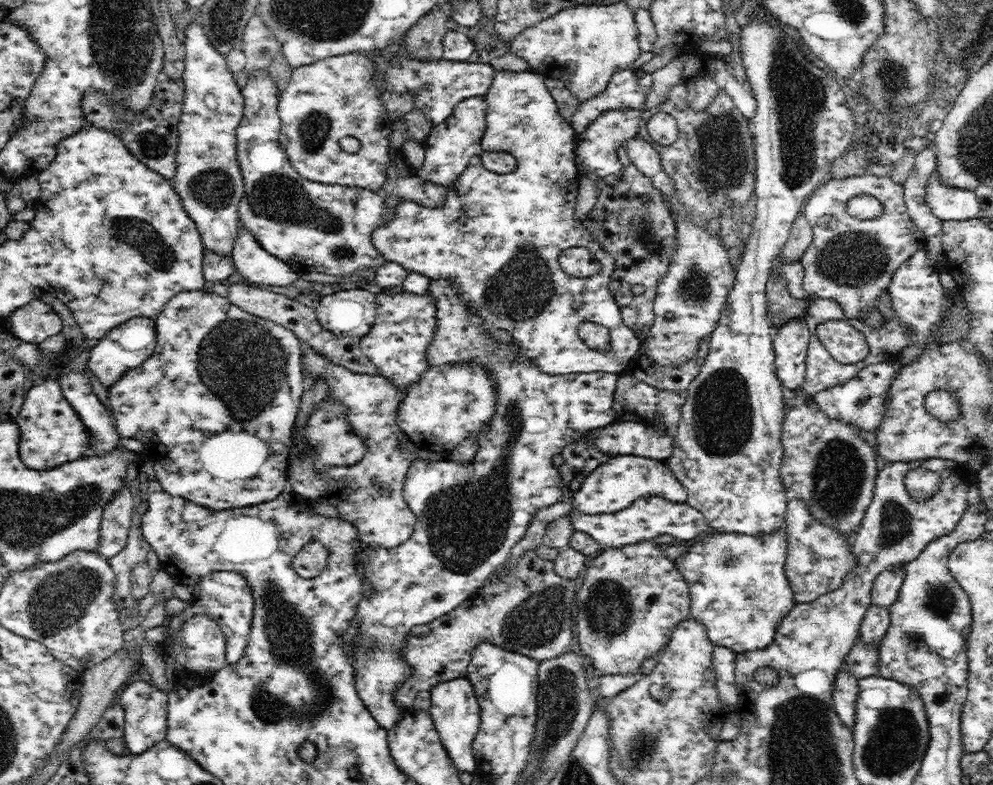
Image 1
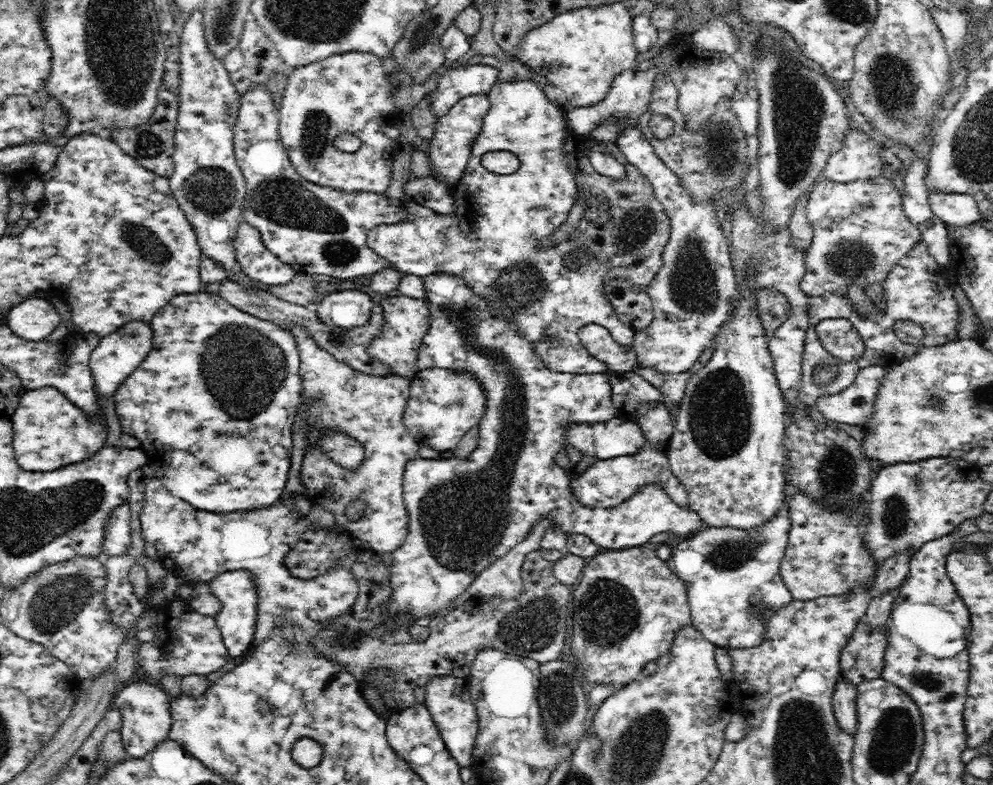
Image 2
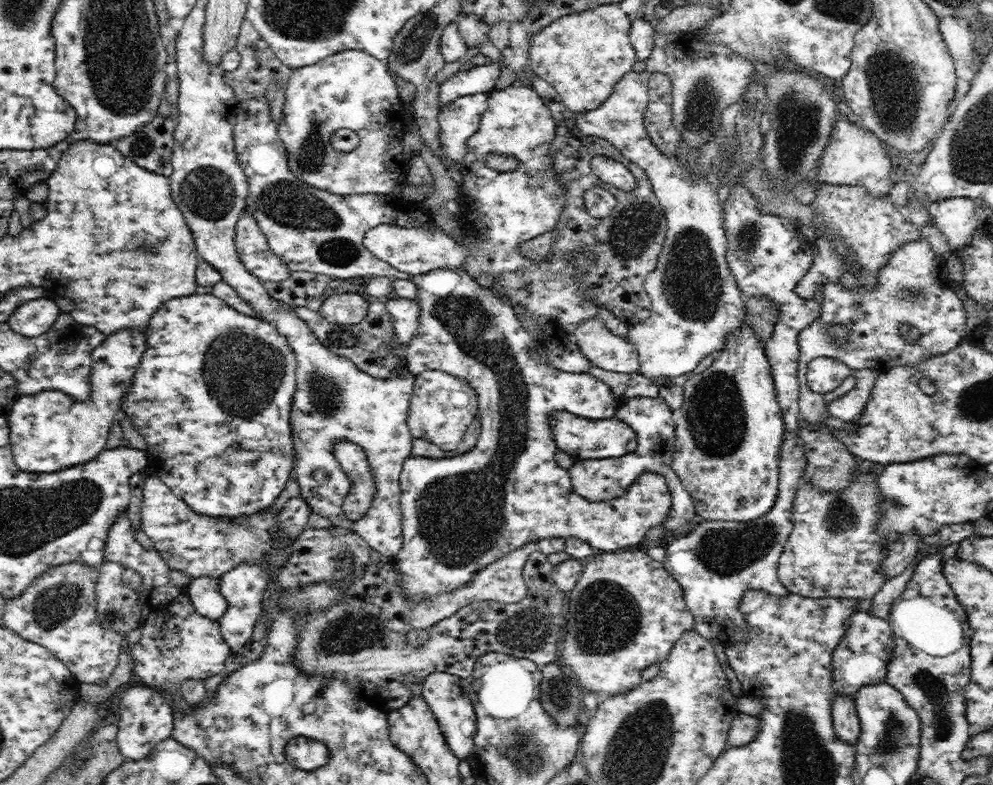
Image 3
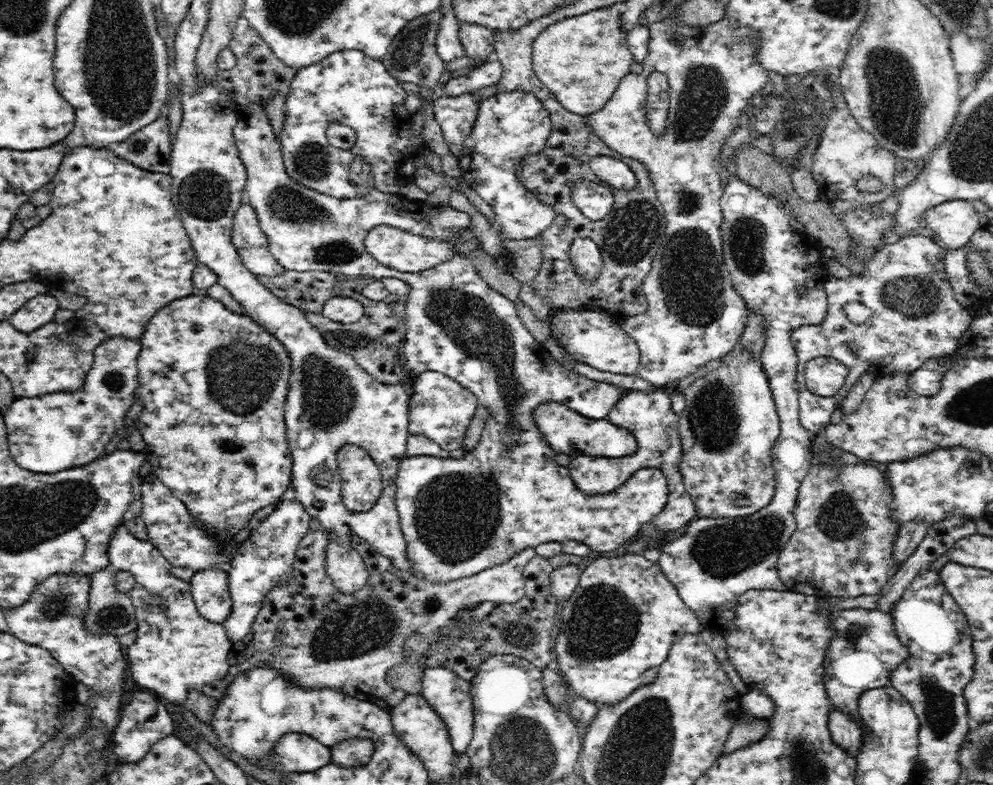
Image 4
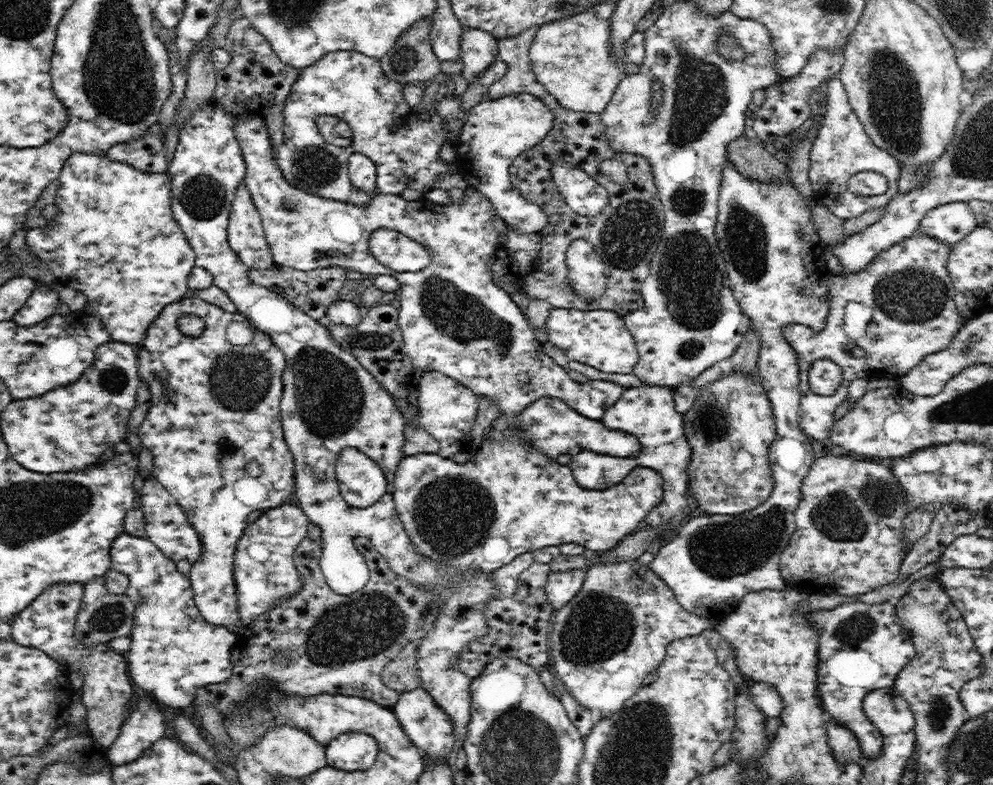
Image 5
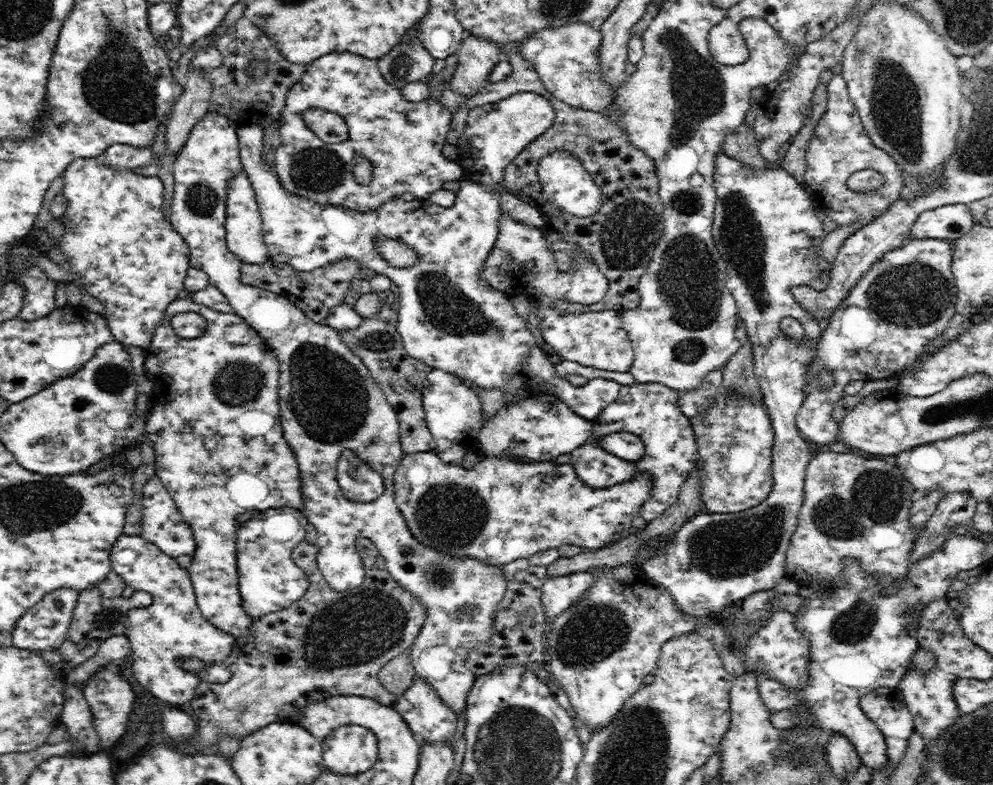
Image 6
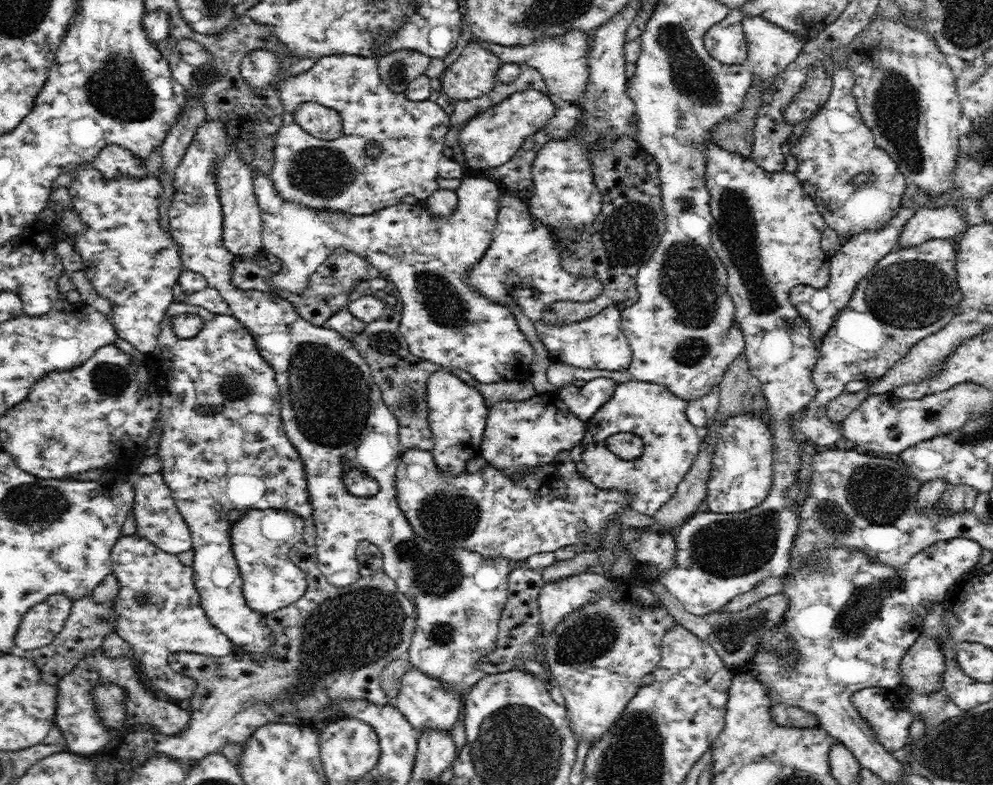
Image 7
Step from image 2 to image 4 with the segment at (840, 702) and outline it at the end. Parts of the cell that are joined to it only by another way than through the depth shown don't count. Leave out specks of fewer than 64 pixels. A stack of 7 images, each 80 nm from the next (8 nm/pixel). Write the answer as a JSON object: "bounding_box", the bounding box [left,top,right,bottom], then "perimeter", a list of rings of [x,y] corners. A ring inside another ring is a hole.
{"bounding_box":[828,710,863,756],"perimeter":[[[831,710],[828,716],[828,730],[832,741],[851,756],[860,756],[863,746],[862,729],[856,720],[842,710]]]}

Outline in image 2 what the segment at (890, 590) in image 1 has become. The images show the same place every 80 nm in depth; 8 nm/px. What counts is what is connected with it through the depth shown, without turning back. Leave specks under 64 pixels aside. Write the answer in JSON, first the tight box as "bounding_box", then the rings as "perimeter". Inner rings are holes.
{"bounding_box":[871,550,911,595],"perimeter":[[[904,550],[884,560],[884,564],[878,566],[871,591],[873,595],[886,594],[888,590],[894,590],[904,582],[909,571],[911,556],[909,550]]]}

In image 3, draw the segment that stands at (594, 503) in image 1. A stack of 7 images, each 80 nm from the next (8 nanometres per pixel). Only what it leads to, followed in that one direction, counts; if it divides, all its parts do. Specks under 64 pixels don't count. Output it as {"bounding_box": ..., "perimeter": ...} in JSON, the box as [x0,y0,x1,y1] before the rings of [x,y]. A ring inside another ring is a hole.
{"bounding_box":[569,397,696,530],"perimeter":[[[640,397],[630,398],[626,404],[622,404],[616,410],[614,417],[628,424],[636,431],[638,442],[636,450],[624,456],[612,458],[596,459],[577,459],[570,466],[569,474],[571,483],[576,494],[590,502],[600,500],[610,500],[610,498],[620,497],[626,491],[626,488],[636,481],[642,474],[657,473],[666,479],[670,494],[672,508],[668,518],[662,522],[663,528],[667,530],[676,530],[688,522],[694,524],[696,516],[693,500],[687,488],[682,484],[680,478],[674,473],[671,467],[673,452],[675,451],[675,428],[672,418],[673,410],[670,405],[661,397]]]}

